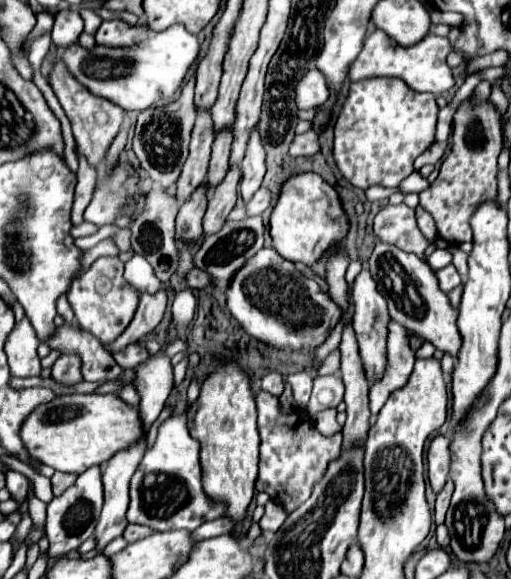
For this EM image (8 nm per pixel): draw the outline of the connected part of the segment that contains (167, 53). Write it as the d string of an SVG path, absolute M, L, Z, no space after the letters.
M175 24L131 48L109 48L97 44L93 50L85 50L75 44L63 50L61 58L73 72L73 76L93 94L111 100L127 112L141 112L169 104L175 98L175 92L181 90L189 68L197 62L199 52L199 38L187 32L183 24Z

